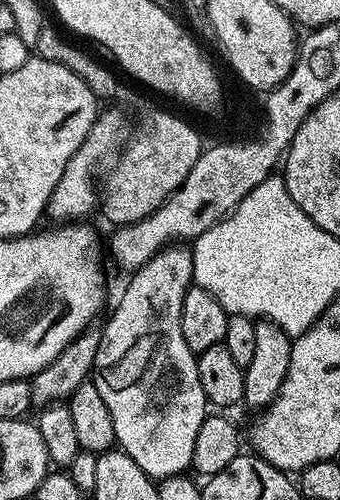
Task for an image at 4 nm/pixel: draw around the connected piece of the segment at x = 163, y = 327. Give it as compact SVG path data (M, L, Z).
M175 243L162 250L157 257L152 258L147 265L133 270L129 274L130 282L114 309L114 314L107 319L106 325L101 326L102 338L100 347L96 351L92 380L96 391L100 391L100 399L104 399L104 407L108 407L108 415L112 415L112 427L114 428L114 440L117 448L122 449L132 459L136 459L136 467L144 471L151 479L164 477L176 477L185 474L192 466L192 450L196 447L196 434L200 432L200 423L208 416L208 402L204 391L200 387L200 375L198 374L198 359L190 350L188 343L184 343L184 331L180 331L180 311L184 307L184 295L192 288L194 280L194 254L185 244Z

